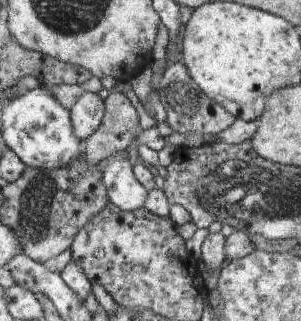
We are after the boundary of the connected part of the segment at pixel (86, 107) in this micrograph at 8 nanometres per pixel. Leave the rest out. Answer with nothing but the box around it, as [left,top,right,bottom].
[70,92,105,139]

